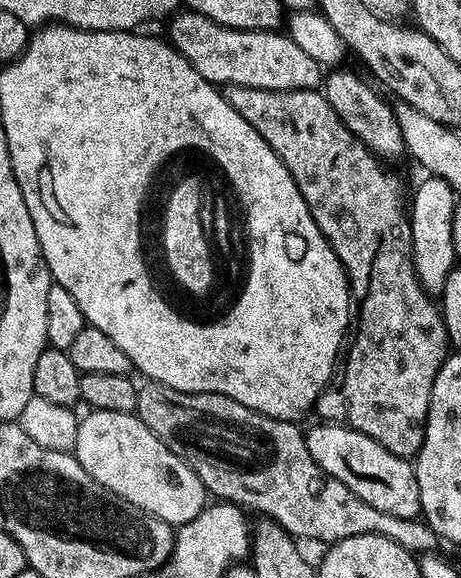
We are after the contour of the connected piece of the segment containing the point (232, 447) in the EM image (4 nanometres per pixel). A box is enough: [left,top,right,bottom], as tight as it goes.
[136,381,442,556]

